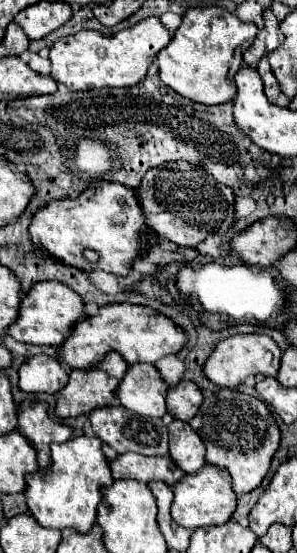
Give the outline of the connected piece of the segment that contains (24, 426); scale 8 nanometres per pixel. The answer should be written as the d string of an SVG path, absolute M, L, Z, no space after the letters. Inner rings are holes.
M41 402L17 410L17 432L21 432L35 446L39 468L47 468L51 464L49 444L67 442L73 434L69 426L51 420Z

